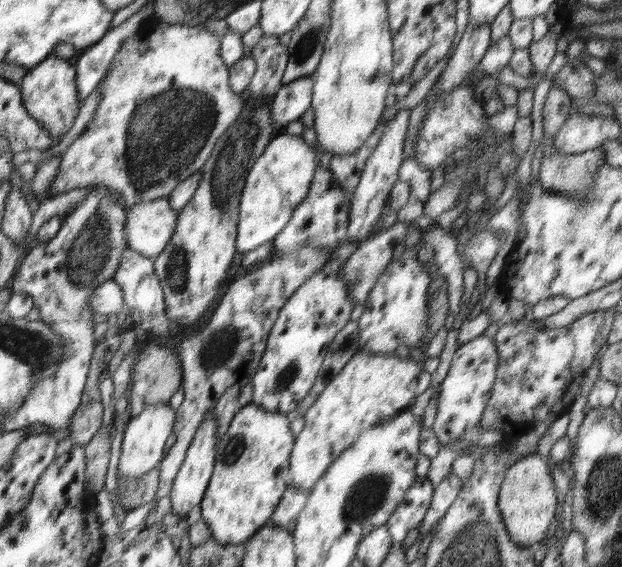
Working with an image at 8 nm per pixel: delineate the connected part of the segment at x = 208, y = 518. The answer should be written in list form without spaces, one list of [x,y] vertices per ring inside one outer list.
[[[253,403],[247,404],[244,408],[240,409],[231,421],[229,428],[225,431],[225,434],[216,443],[216,456],[213,468],[213,473],[211,479],[209,480],[209,488],[205,491],[205,496],[203,497],[203,502],[201,502],[201,520],[203,520],[210,529],[212,533],[213,541],[221,545],[237,545],[245,544],[246,541],[273,515],[277,504],[283,498],[285,491],[290,484],[290,479],[288,477],[288,471],[290,466],[290,455],[292,452],[292,447],[294,446],[294,435],[289,431],[289,423],[291,418],[283,415],[283,413],[269,413],[266,412],[265,408],[255,405]]]

